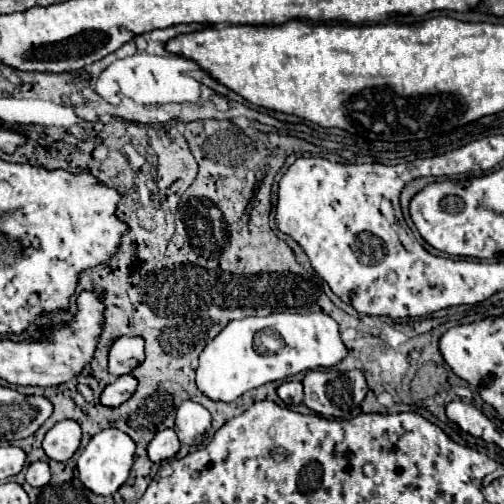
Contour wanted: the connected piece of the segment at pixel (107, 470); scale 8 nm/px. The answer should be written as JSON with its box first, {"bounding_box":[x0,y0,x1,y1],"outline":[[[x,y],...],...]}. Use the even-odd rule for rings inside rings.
{"bounding_box":[77,428,135,496],"outline":[[[117,428],[103,430],[103,432],[95,434],[89,440],[89,444],[85,446],[85,450],[79,454],[77,478],[91,492],[95,492],[99,496],[109,496],[109,494],[117,492],[117,488],[129,478],[129,470],[133,464],[133,452],[135,452],[135,444],[125,432],[119,432]]]}

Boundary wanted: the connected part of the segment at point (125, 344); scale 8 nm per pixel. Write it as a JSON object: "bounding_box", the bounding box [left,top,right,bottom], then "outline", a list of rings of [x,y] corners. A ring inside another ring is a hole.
{"bounding_box":[109,336,145,376],"outline":[[[139,336],[133,338],[119,338],[111,346],[109,352],[109,374],[113,376],[123,376],[131,374],[141,362],[145,360],[145,350],[143,350],[143,340]]]}

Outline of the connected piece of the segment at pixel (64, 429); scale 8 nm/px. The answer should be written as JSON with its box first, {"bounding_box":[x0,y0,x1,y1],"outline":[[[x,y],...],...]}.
{"bounding_box":[43,420,81,462],"outline":[[[75,420],[57,422],[43,440],[43,450],[51,460],[67,462],[73,458],[81,442],[81,428]]]}

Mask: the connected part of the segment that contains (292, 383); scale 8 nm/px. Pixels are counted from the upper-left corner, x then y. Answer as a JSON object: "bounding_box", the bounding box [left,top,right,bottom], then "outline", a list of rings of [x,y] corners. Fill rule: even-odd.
{"bounding_box":[277,380,303,406],"outline":[[[287,380],[277,388],[277,394],[287,406],[299,406],[303,402],[303,384],[299,380]]]}

